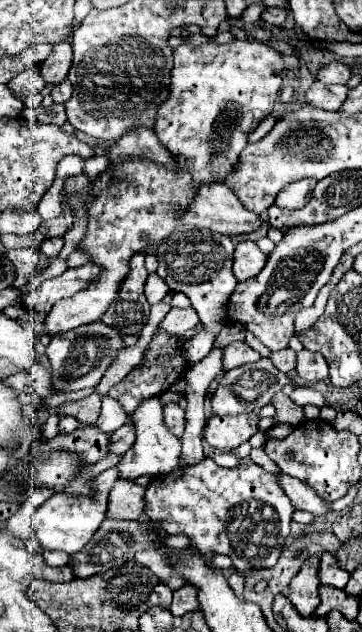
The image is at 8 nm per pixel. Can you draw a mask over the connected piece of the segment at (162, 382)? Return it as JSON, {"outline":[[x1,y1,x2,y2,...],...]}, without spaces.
{"outline":[[157,329,155,337,151,339,147,349,143,351,141,363,137,367,133,367,117,385,111,387,109,397,119,401,121,407,125,409,125,413,131,417,133,411,137,409,137,405,141,405,143,399,159,397,163,391,171,389,177,381,181,381,187,371,189,371,189,361,185,361,183,341,177,335,169,335,163,329]]}

